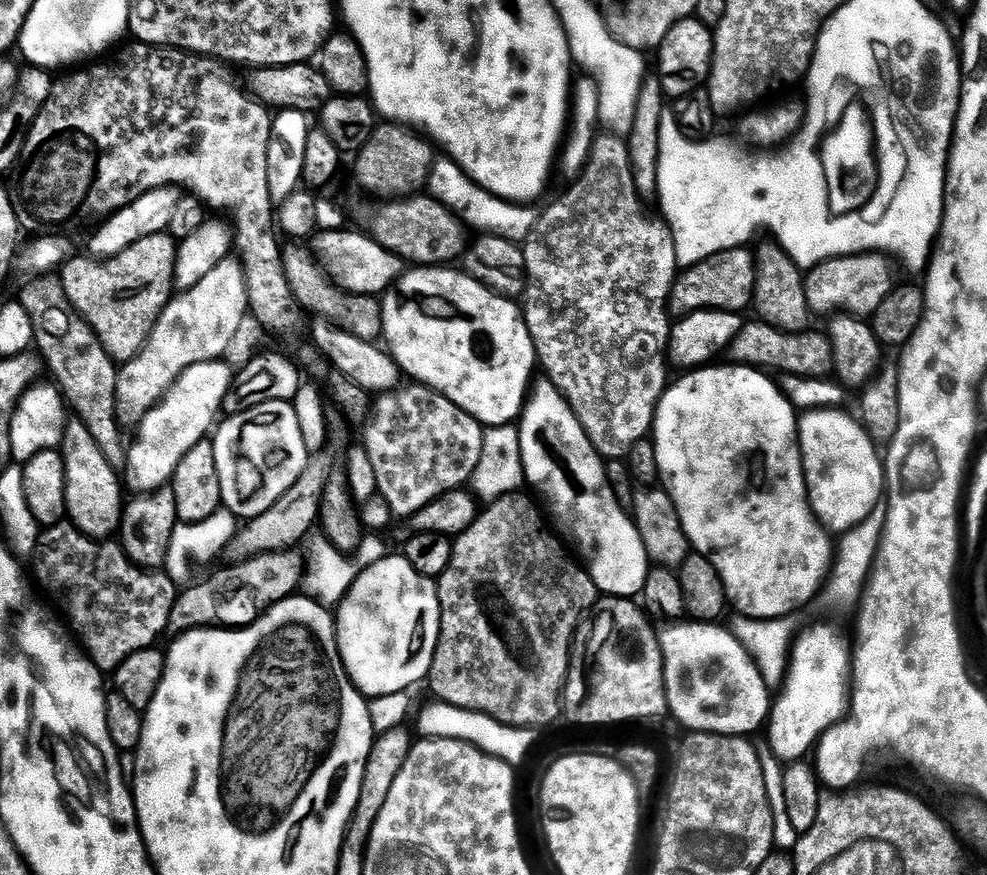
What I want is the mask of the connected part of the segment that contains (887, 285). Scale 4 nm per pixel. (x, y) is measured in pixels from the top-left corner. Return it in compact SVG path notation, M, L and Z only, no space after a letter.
M861 254L859 256L839 256L833 260L824 260L807 273L804 289L808 299L808 307L813 313L828 312L827 314L847 313L857 318L870 318L886 302L886 298L894 291L892 284L892 268L889 261L880 254Z

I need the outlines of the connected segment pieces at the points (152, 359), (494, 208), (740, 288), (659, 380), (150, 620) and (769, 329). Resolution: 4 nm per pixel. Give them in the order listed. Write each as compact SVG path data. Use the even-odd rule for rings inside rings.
M224 259L202 278L194 287L173 295L164 313L158 318L150 338L145 342L143 350L128 362L132 368L124 364L116 374L116 412L124 412L124 418L120 421L124 426L139 425L146 414L163 400L164 395L172 389L174 382L190 366L198 366L202 362L221 359L224 351L232 344L232 339L240 332L244 324L244 316L249 315L248 306L248 282L245 276L245 268L239 259Z
M447 158L437 159L433 163L430 192L435 199L447 206L452 212L455 212L461 220L469 225L477 224L478 227L484 228L480 230L485 233L494 236L507 236L509 240L517 242L527 240L538 219L537 213L534 214L528 209L531 207L521 206L516 202L507 204L499 199L492 198L489 199L488 208L484 208L484 199L486 199L484 189L479 184L474 183L454 161Z
M747 247L731 248L725 252L714 254L693 268L684 268L676 277L676 285L672 287L670 308L673 313L689 314L704 312L711 309L713 312L743 313L743 308L753 303L756 294L756 258Z
M562 340L532 341L536 347L536 358L542 372L544 368L543 375L551 380L561 397L568 401L596 451L608 460L624 460L632 447L639 440L645 439L654 427L656 407L664 396L665 388L670 384L669 365L666 363L670 340L650 340L650 366L584 366L584 348L564 348Z
M71 522L45 527L39 533L36 544L34 561L36 560L36 576L40 579L41 586L64 607L65 614L72 619L72 624L80 635L79 643L83 651L104 674L115 673L122 662L130 658L130 654L153 647L152 636L165 635L168 632L170 614L178 595L178 585L167 574L160 574L155 580L150 573L143 572L132 559L119 543L94 540L85 532L79 532Z
M763 322L745 323L740 333L732 340L730 352L737 364L755 366L761 370L777 368L777 373L802 376L819 380L829 375L832 363L832 342L823 331L779 332L774 326Z

